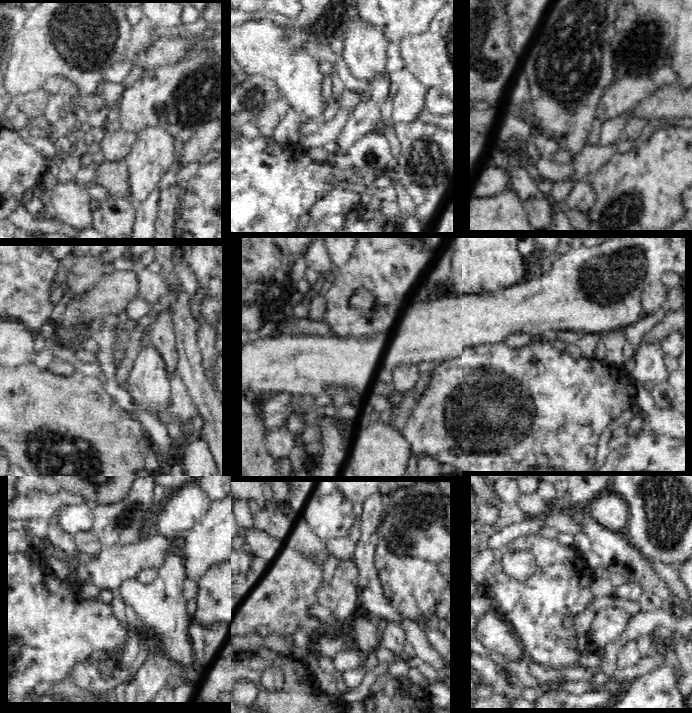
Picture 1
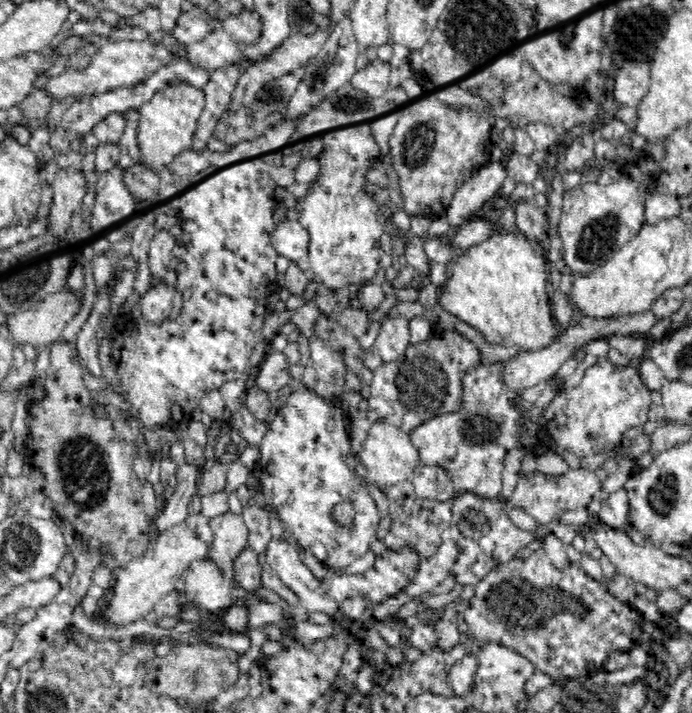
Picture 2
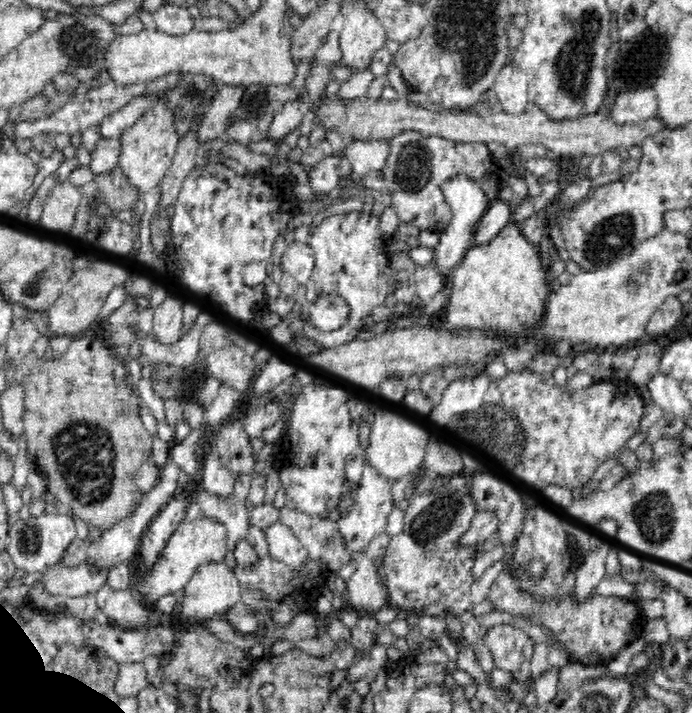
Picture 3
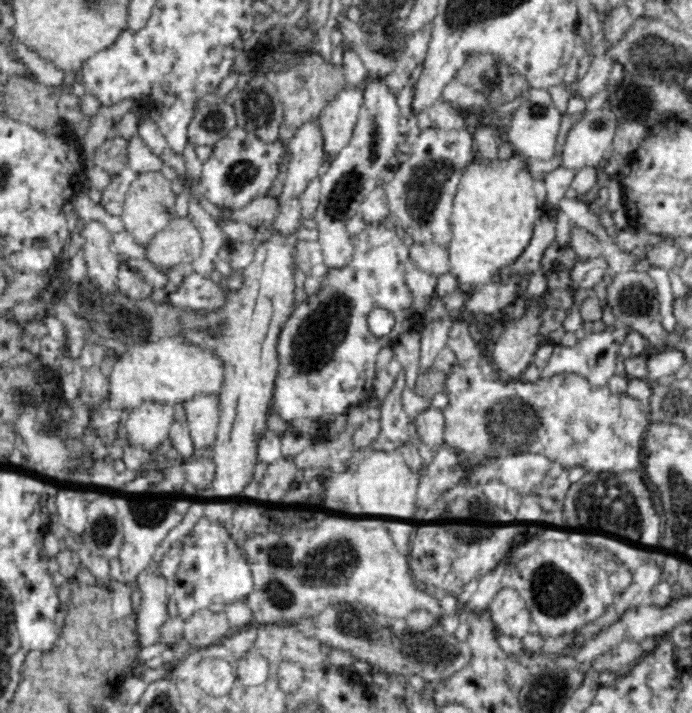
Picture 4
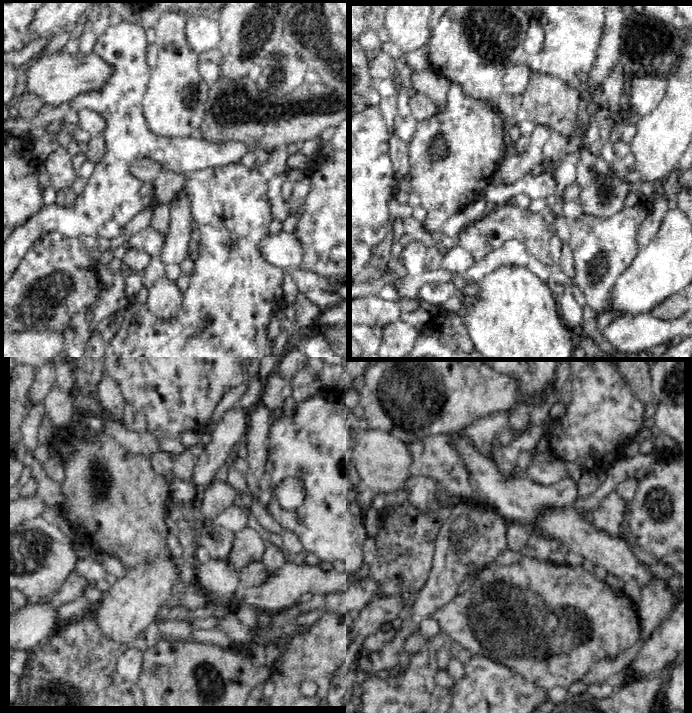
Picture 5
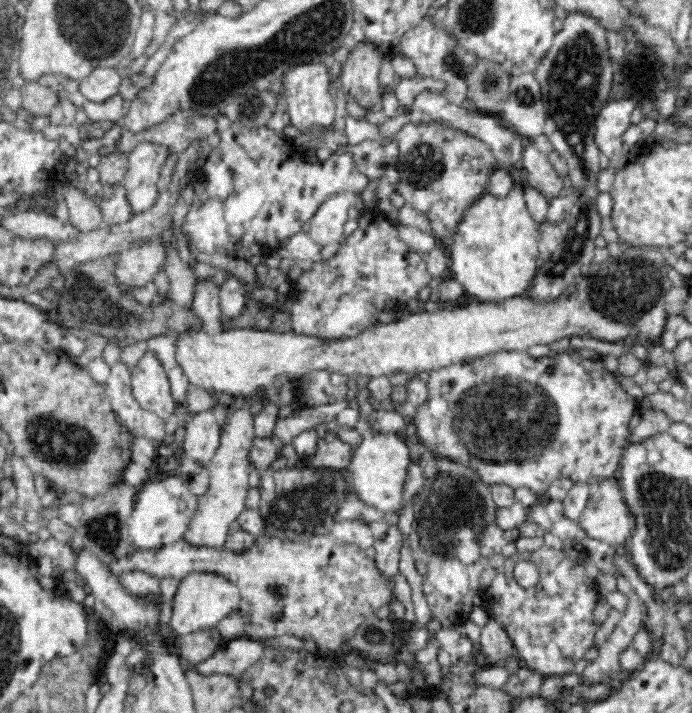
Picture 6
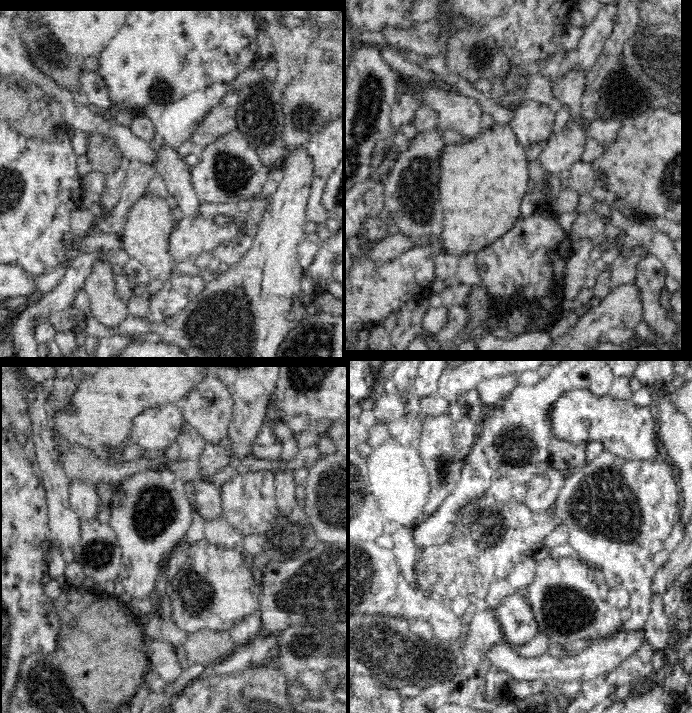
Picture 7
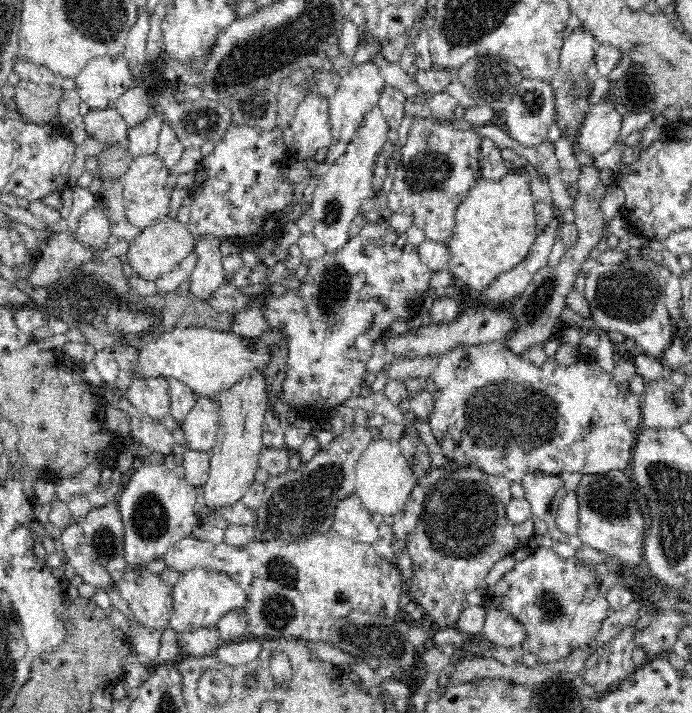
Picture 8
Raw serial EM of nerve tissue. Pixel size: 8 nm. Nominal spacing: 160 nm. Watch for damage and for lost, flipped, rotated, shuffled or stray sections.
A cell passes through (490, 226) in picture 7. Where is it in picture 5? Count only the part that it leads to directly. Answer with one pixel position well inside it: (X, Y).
(516, 320)

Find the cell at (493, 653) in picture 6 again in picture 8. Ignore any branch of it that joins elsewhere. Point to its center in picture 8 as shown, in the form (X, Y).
(502, 628)

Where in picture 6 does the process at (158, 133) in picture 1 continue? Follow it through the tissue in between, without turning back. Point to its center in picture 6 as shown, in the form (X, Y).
(146, 163)

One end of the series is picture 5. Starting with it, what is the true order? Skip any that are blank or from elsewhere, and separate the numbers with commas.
5, 2, 3, 1, 6, 8, 4, 7

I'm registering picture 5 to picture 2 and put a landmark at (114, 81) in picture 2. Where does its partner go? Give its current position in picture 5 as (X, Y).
(113, 76)

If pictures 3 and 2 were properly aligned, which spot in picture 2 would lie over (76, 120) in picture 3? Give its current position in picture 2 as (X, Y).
(86, 117)

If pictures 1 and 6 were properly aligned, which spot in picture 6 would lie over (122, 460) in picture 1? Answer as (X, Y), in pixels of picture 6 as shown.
(125, 449)

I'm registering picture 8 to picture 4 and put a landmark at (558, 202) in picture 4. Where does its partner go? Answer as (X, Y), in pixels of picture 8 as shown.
(558, 199)

